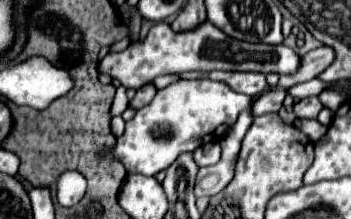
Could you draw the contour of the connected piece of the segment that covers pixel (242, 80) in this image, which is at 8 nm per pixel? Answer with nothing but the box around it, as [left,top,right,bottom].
[204,71,267,95]

